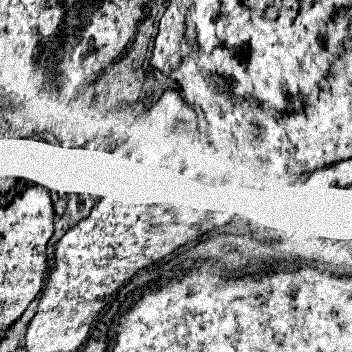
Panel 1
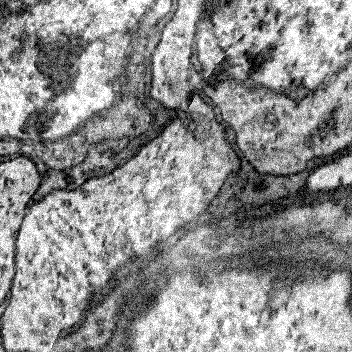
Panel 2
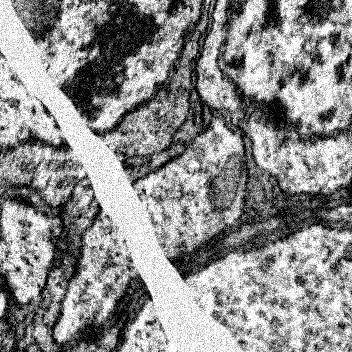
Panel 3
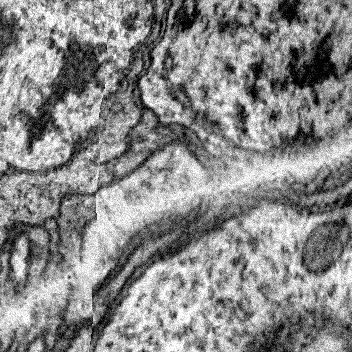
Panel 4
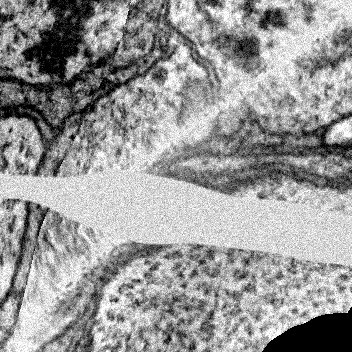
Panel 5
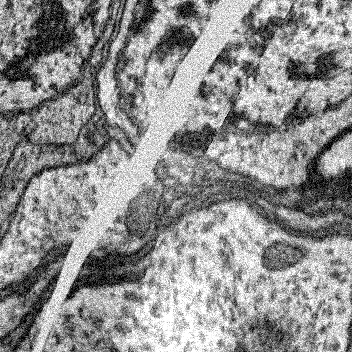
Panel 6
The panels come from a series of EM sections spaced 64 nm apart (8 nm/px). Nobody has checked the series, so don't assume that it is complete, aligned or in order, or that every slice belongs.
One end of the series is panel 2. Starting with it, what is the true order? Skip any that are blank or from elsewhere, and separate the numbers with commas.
2, 1, 5, 3, 6, 4

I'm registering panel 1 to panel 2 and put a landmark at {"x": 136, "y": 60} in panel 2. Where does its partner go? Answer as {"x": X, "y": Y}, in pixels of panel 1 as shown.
{"x": 143, "y": 25}

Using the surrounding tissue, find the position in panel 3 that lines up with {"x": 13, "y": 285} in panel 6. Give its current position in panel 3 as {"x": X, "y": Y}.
{"x": 98, "y": 313}

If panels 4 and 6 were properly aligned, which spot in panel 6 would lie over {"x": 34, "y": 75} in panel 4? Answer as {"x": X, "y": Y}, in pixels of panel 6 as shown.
{"x": 8, "y": 31}

